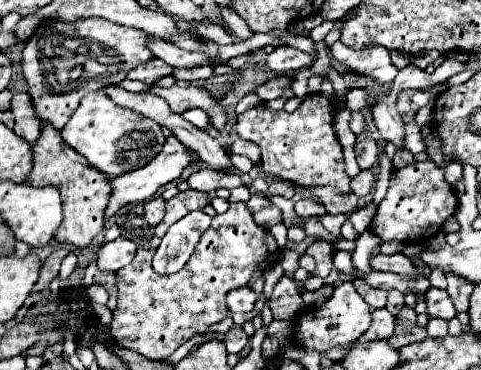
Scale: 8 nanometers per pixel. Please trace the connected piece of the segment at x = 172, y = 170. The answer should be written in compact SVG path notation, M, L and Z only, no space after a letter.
M168 136L162 152L150 164L146 164L142 170L132 170L130 174L120 174L118 178L110 180L112 182L112 196L110 196L110 204L106 208L106 218L114 216L118 212L118 208L122 208L122 206L126 206L130 202L144 202L144 200L152 198L158 188L166 186L168 182L178 180L180 174L186 170L186 166L190 162L192 162L190 150L182 142L178 142L176 136Z

